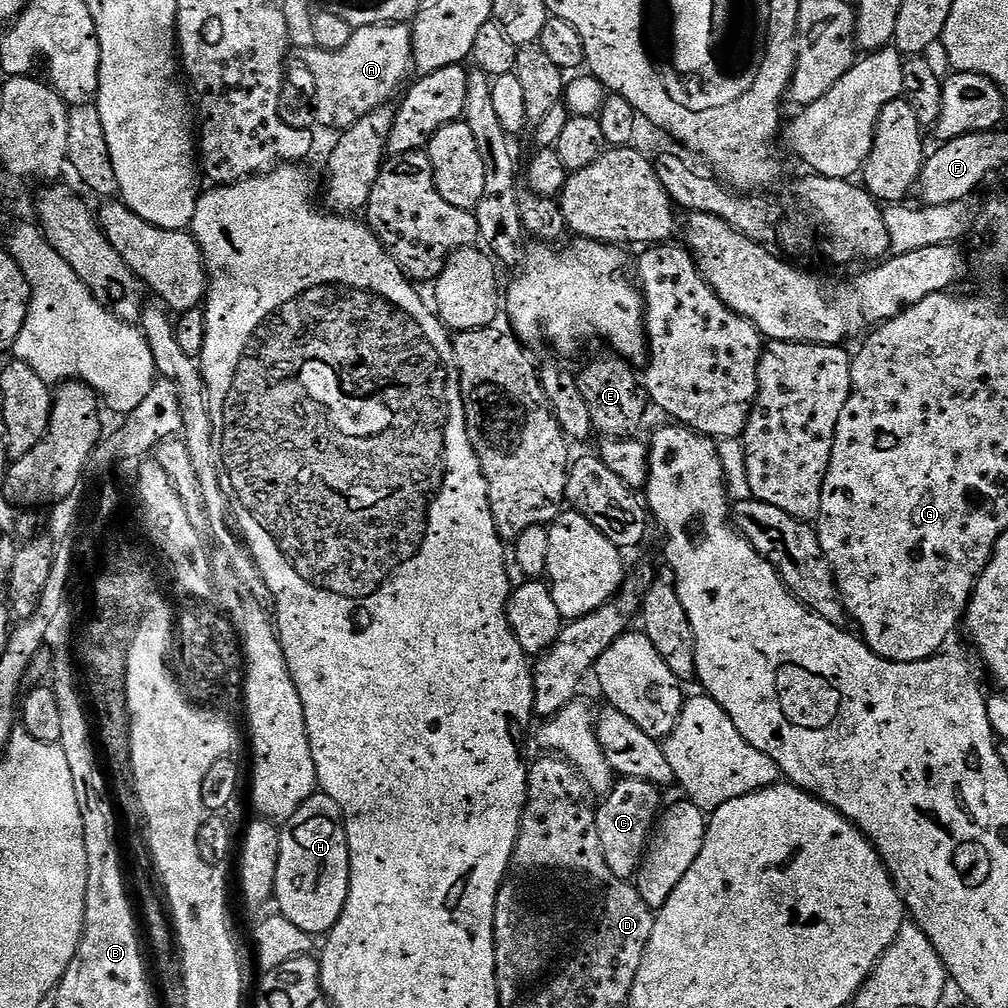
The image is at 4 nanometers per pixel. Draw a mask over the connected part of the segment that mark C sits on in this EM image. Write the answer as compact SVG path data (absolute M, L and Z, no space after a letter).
M620 778L599 801L596 810L598 838L602 842L602 854L606 858L606 866L620 880L631 881L640 869L649 841L653 837L653 828L662 811L660 804L661 789L645 780L629 780Z

